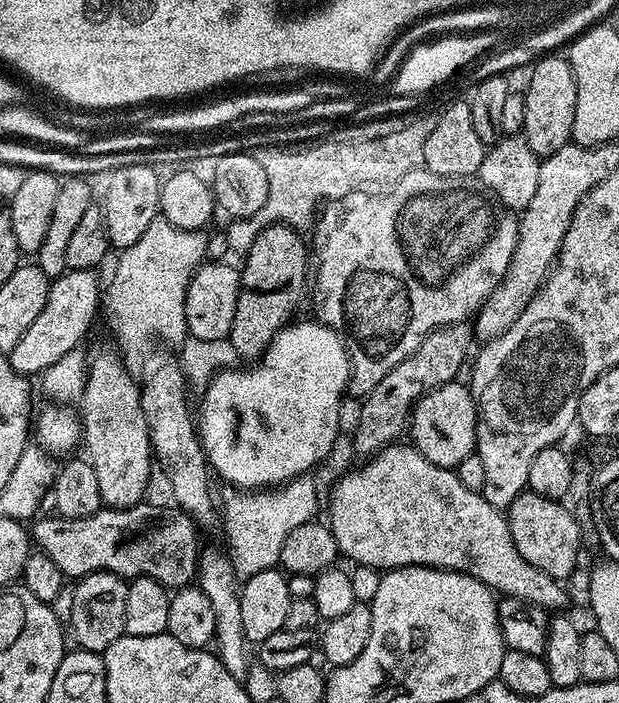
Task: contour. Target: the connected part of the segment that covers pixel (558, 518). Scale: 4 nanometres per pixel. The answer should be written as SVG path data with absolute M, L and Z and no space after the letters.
M524 491L507 508L510 538L514 538L514 546L518 546L518 554L530 562L530 566L538 566L542 574L550 574L550 578L564 582L581 563L580 531L582 525L571 511L564 509L559 500L542 498L538 494Z

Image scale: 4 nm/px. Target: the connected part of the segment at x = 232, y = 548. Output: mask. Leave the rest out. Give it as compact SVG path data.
M305 474L296 476L283 486L277 486L271 490L236 490L230 492L224 504L222 502L222 532L226 534L227 549L232 565L236 571L237 580L243 582L249 580L254 574L262 574L262 570L276 568L280 564L283 543L289 538L290 532L317 519L316 511L321 511L322 496L316 489L315 475Z

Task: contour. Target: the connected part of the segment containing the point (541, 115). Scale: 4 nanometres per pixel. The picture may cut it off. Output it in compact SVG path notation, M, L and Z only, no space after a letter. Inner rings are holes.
M544 54L531 65L532 73L528 76L528 88L523 89L526 118L522 135L526 138L526 146L534 150L538 157L558 154L562 146L566 146L572 139L574 130L574 110L578 106L578 86L574 82L574 70L567 58L560 54Z

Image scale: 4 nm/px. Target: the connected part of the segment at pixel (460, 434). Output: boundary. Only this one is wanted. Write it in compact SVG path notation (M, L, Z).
M453 382L427 392L413 408L410 417L411 443L434 466L455 470L462 458L476 451L476 400L467 383Z

